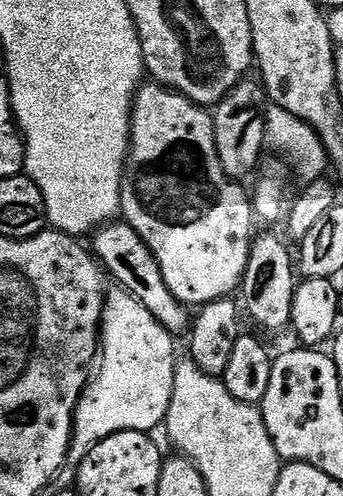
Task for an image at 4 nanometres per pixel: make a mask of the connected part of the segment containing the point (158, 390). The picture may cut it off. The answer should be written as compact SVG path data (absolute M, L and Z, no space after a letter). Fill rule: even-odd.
M120 286L108 289L99 329L99 363L85 385L73 412L74 453L84 454L103 438L120 432L160 429L171 406L179 353L173 349L174 335L166 331L151 310Z

